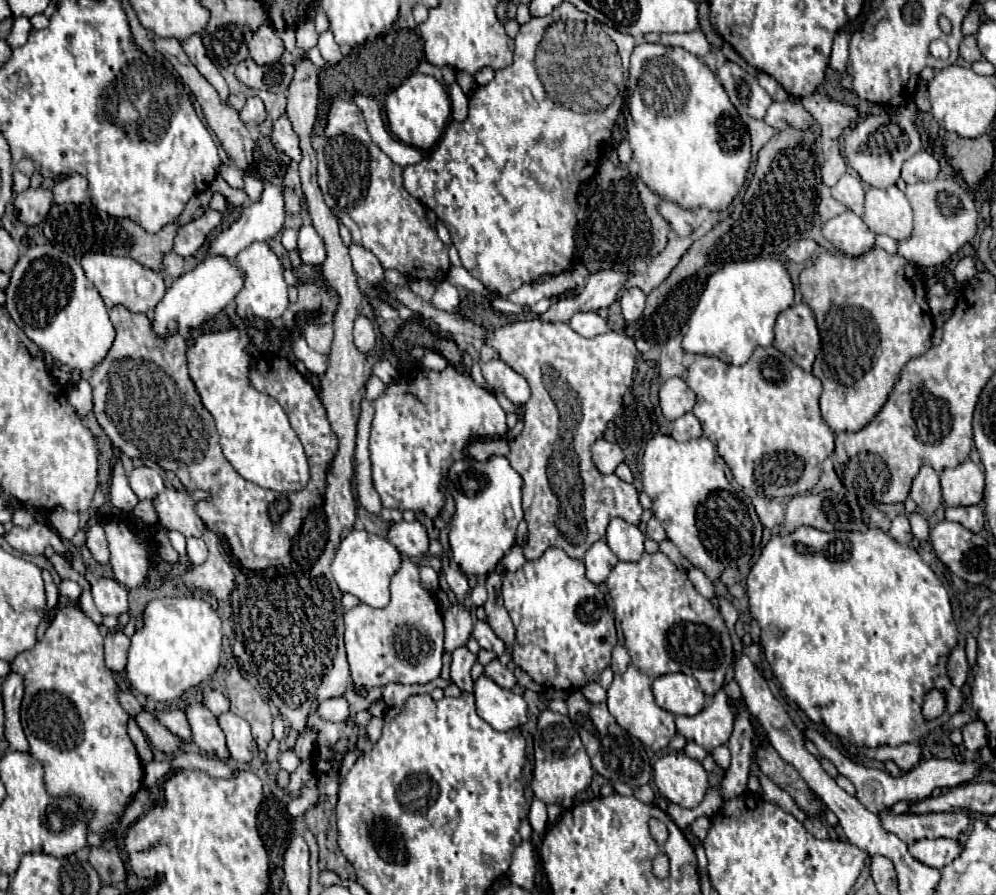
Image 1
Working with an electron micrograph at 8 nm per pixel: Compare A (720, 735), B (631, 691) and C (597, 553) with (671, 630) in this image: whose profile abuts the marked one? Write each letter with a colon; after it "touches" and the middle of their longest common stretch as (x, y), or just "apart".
A: touches (715, 692)
B: touches (641, 670)
C: touches (611, 571)

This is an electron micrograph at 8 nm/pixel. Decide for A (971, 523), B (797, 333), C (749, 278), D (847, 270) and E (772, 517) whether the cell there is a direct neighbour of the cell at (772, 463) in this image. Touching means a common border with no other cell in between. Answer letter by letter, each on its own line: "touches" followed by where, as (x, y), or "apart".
A: apart
B: touches (791, 359)
C: touches (751, 355)
D: touches (819, 404)
E: touches (769, 497)

